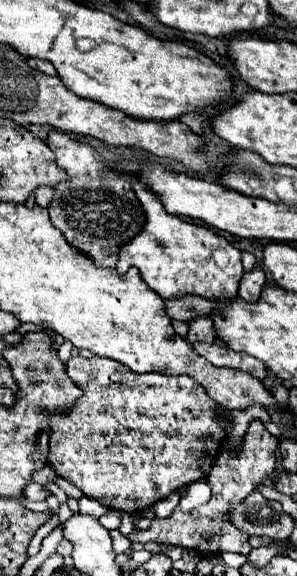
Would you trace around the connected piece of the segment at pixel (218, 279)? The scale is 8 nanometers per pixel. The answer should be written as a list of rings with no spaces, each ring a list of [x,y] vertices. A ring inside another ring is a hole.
[[[133,179],[133,191],[145,207],[147,223],[137,239],[121,247],[117,275],[125,275],[127,269],[137,267],[143,281],[163,299],[175,299],[183,295],[197,295],[213,301],[235,299],[239,291],[239,279],[243,275],[241,251],[237,251],[225,237],[217,235],[209,227],[193,225],[185,219],[169,215],[161,203],[157,203],[157,195],[145,191],[137,179]]]

